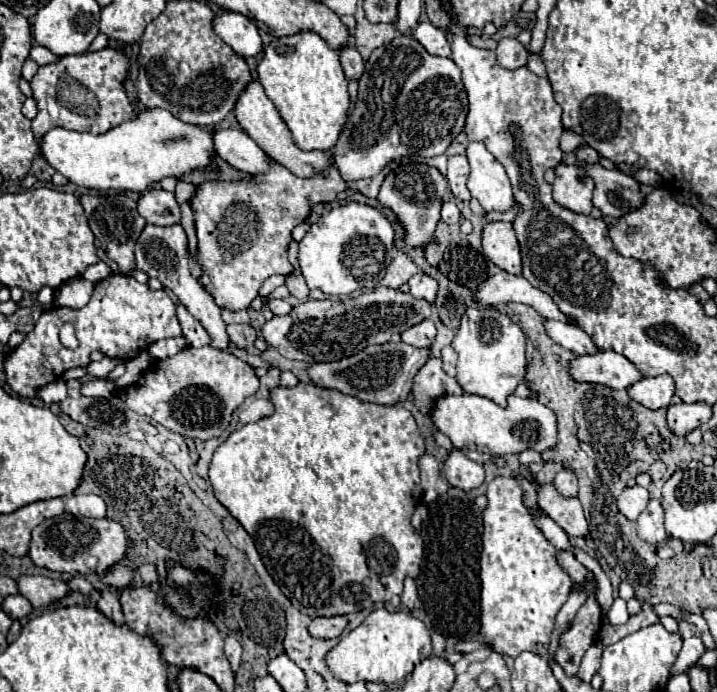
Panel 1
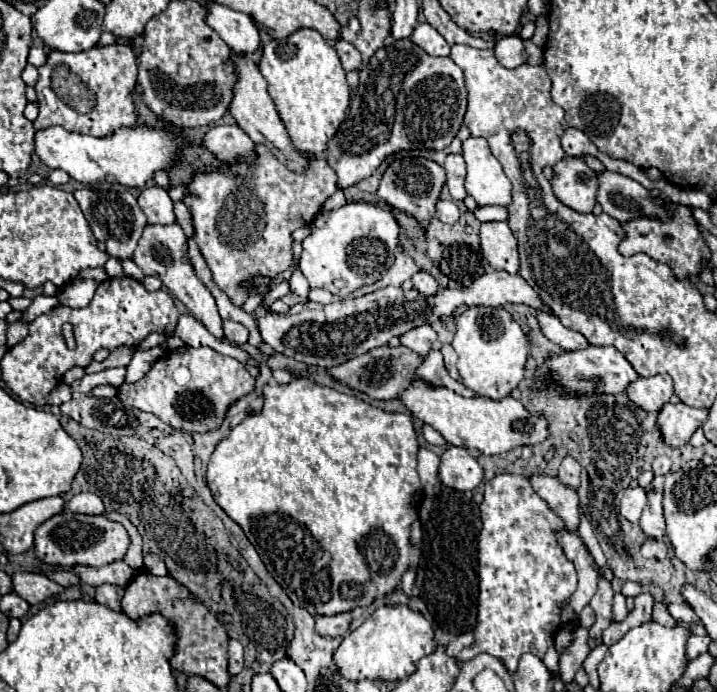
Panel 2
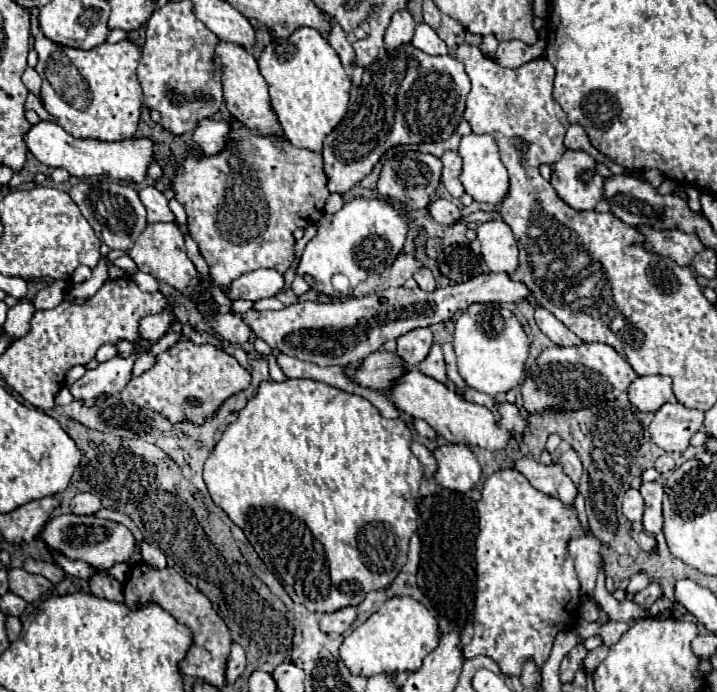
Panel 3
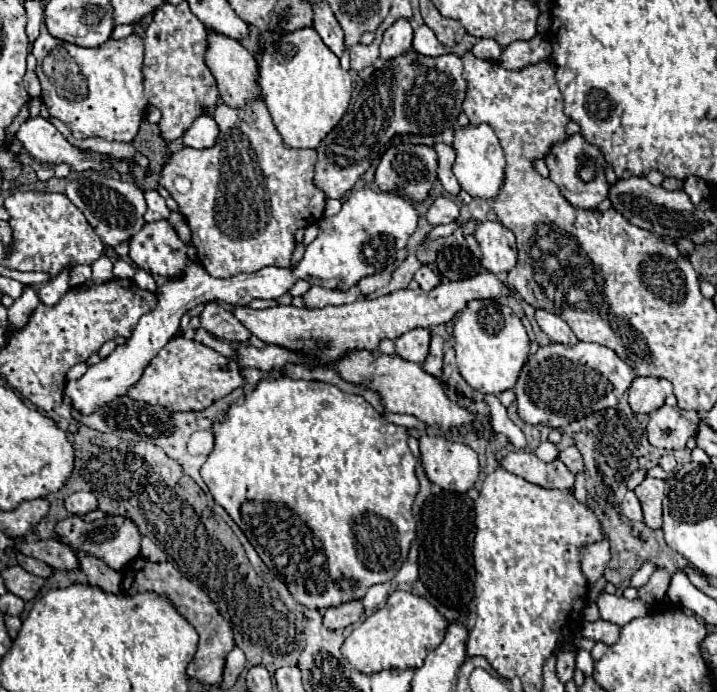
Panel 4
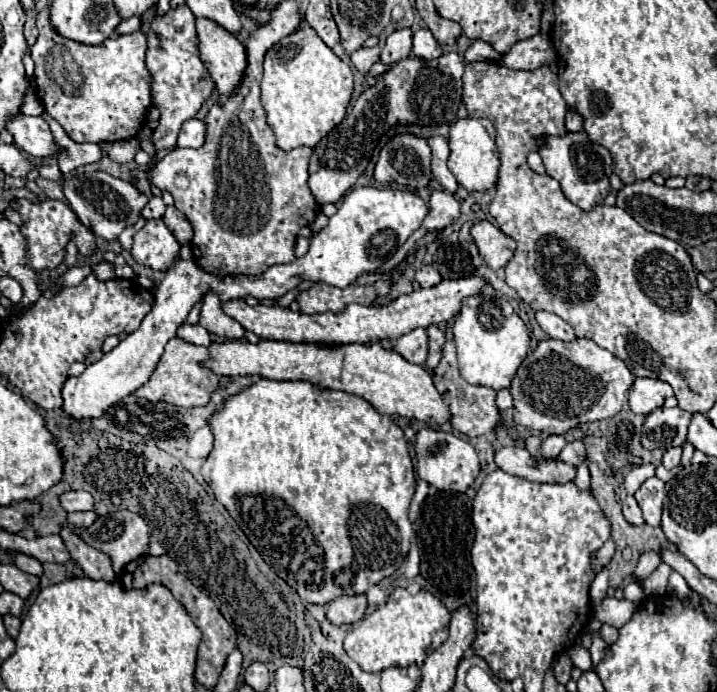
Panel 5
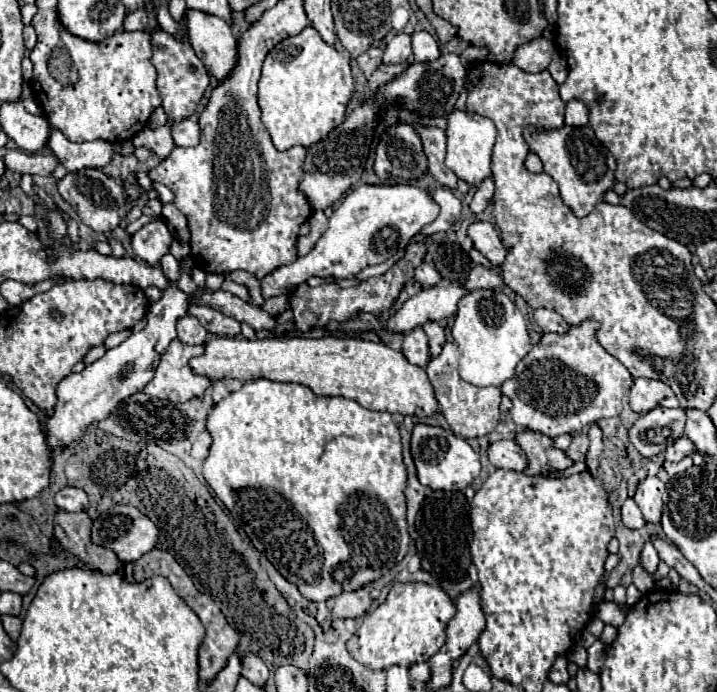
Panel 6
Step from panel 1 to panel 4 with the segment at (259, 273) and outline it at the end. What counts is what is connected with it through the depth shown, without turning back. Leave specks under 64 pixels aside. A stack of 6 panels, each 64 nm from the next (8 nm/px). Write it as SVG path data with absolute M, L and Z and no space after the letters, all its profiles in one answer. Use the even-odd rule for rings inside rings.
M254 100L238 110L218 104L214 120L220 126L220 136L214 148L184 148L172 154L162 168L160 186L164 186L178 202L180 212L192 230L192 244L196 246L198 260L210 276L230 278L242 272L258 272L266 266L288 268L296 248L294 232L316 224L324 212L326 196L314 186L314 162L318 162L318 154L316 150L288 148L262 100Z

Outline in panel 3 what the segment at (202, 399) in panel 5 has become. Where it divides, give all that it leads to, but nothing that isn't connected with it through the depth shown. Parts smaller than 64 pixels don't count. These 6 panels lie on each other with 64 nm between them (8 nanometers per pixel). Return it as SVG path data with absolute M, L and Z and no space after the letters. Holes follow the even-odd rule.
M180 340L162 352L148 372L132 378L120 396L124 402L154 410L170 422L194 422L194 426L202 426L206 418L216 414L224 400L248 388L250 380L250 372L246 372L234 356L210 344L196 346L190 340Z

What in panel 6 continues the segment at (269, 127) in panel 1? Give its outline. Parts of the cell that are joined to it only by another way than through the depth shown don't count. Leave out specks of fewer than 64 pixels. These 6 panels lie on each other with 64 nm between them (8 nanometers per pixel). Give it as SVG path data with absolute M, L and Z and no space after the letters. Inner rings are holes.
M186 10L186 16L188 36L196 56L218 82L224 82L238 62L238 42L232 36L230 26L218 16L198 10Z

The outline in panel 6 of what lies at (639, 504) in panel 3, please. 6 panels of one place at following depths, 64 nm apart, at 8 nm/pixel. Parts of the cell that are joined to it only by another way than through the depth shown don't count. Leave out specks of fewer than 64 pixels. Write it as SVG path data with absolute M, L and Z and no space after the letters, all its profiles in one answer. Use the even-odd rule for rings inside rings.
M628 498L624 504L622 504L622 522L628 526L628 528L642 528L646 524L646 520L642 518L642 512L640 508L636 506L636 502L632 498Z

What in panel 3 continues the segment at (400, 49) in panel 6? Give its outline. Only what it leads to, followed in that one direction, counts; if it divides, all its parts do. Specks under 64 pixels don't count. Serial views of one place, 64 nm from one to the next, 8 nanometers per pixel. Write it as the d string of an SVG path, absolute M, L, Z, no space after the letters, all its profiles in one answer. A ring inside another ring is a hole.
M408 8L394 12L392 22L390 22L386 36L384 36L384 50L394 50L394 48L410 42L414 28L416 28L416 22L414 22L414 16Z

